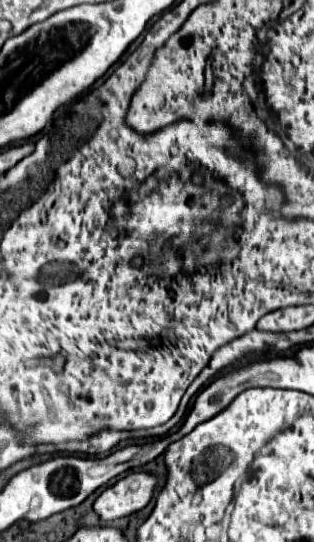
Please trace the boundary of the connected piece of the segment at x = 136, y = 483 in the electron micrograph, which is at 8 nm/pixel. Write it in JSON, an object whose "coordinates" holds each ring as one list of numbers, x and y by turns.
{"coordinates":[[137,471,119,479,115,485,107,487,97,497,93,507,101,519,113,521,143,509,151,501,155,487,157,487,157,475]]}

